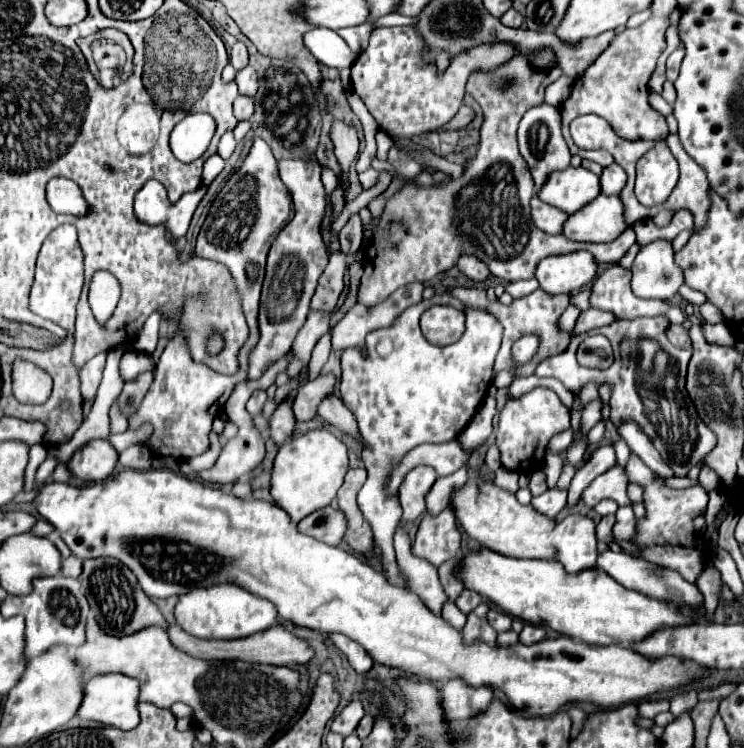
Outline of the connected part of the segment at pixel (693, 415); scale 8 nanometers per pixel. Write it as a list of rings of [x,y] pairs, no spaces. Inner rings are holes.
[[[640,317],[640,319],[618,319],[612,325],[606,327],[598,327],[592,329],[588,333],[580,333],[578,337],[572,339],[572,343],[568,345],[568,349],[564,353],[558,353],[554,357],[546,357],[536,365],[534,375],[536,377],[554,377],[560,379],[564,383],[564,387],[568,391],[572,391],[574,395],[578,391],[582,391],[582,387],[586,387],[586,383],[598,383],[604,385],[608,383],[612,387],[612,397],[610,397],[610,409],[612,409],[612,421],[620,423],[622,419],[634,419],[642,431],[652,437],[654,447],[658,449],[658,453],[662,455],[662,459],[670,465],[670,469],[674,471],[676,477],[686,477],[690,467],[698,465],[700,459],[704,459],[712,449],[714,449],[714,433],[702,423],[702,419],[698,417],[694,403],[690,401],[688,393],[686,393],[686,365],[690,361],[692,351],[690,349],[676,349],[670,345],[670,341],[666,339],[666,329],[668,329],[670,321],[666,321],[666,317]],[[586,335],[604,335],[612,347],[614,347],[614,363],[600,371],[600,369],[586,369],[580,367],[576,361],[576,349],[578,343],[586,337]]]

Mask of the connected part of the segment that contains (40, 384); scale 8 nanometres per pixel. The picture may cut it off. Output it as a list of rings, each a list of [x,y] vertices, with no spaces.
[[[14,361],[14,395],[20,403],[44,403],[50,397],[53,380],[32,363]]]

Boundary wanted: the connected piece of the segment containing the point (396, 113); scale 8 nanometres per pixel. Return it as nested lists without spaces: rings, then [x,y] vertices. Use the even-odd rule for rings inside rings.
[[[412,26],[380,27],[372,31],[368,47],[350,70],[354,93],[364,101],[378,127],[392,137],[412,139],[448,123],[460,109],[464,85],[474,69],[490,71],[514,55],[514,49],[502,43],[466,49],[450,59],[444,73],[424,59],[424,41]]]

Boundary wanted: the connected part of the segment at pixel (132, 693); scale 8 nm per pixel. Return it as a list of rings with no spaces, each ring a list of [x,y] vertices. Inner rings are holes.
[[[104,673],[104,675],[94,675],[94,677],[90,677],[90,681],[86,681],[84,699],[82,699],[82,705],[78,707],[76,715],[80,719],[100,721],[104,725],[128,731],[140,723],[136,703],[138,703],[138,681],[136,679],[120,675],[120,673]]]

